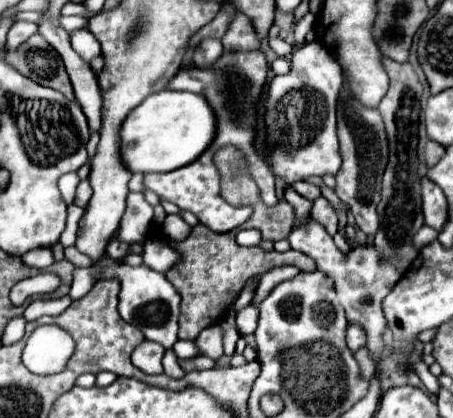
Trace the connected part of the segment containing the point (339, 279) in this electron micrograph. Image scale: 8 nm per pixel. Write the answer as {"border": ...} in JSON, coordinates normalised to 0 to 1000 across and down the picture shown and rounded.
{"border":[[[680,522],[671,536],[658,536],[636,560],[640,589],[649,598],[662,598],[693,617],[702,646],[720,651],[742,684],[746,718],[764,742],[768,770],[790,770],[804,780],[812,799],[808,833],[821,842],[821,852],[839,866],[839,842],[848,833],[848,799],[852,799],[852,766],[843,751],[843,713],[865,694],[865,684],[887,665],[870,641],[861,641],[861,689],[857,689],[857,632],[843,632],[830,598],[817,589],[786,589],[773,608],[755,608],[733,565],[720,560],[720,545],[706,531],[693,531],[693,522]]]}

